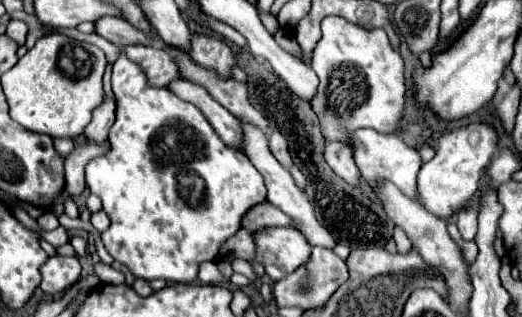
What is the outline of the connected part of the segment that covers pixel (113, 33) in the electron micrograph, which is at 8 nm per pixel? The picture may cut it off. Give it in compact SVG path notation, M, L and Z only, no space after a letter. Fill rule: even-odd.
M100 17L100 21L94 21L94 25L96 25L98 35L102 35L104 39L108 39L110 43L114 43L118 47L126 47L126 45L134 45L134 43L156 45L156 47L164 45L160 37L150 37L150 35L134 29L128 21L120 19L120 17Z

